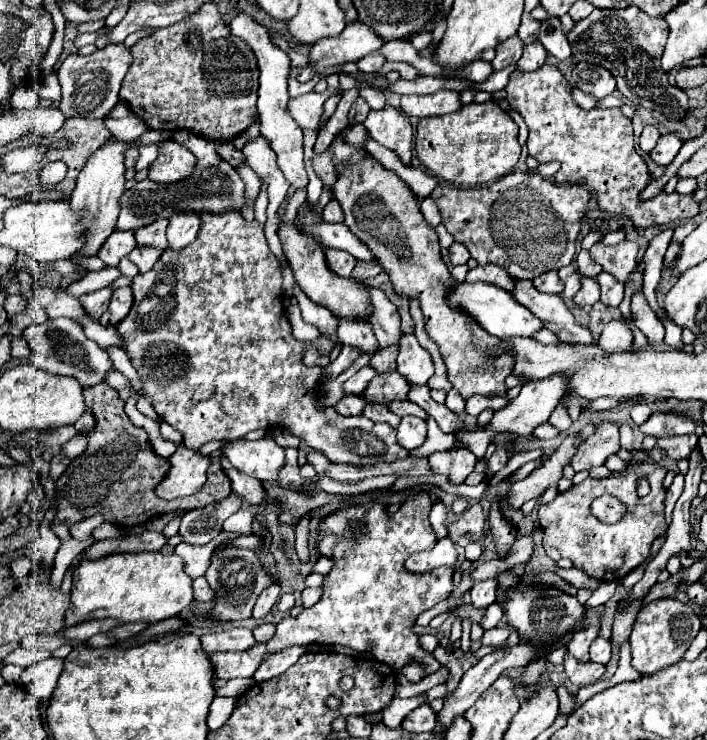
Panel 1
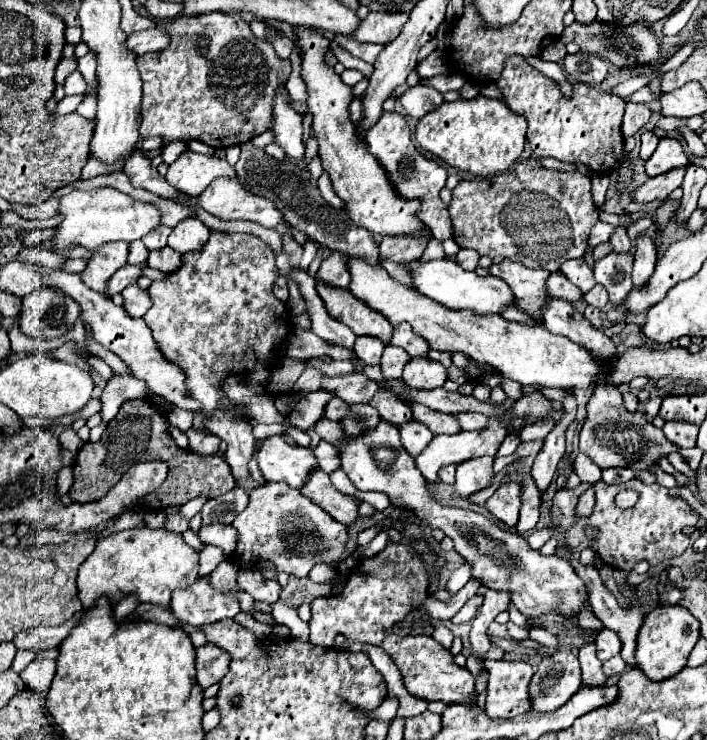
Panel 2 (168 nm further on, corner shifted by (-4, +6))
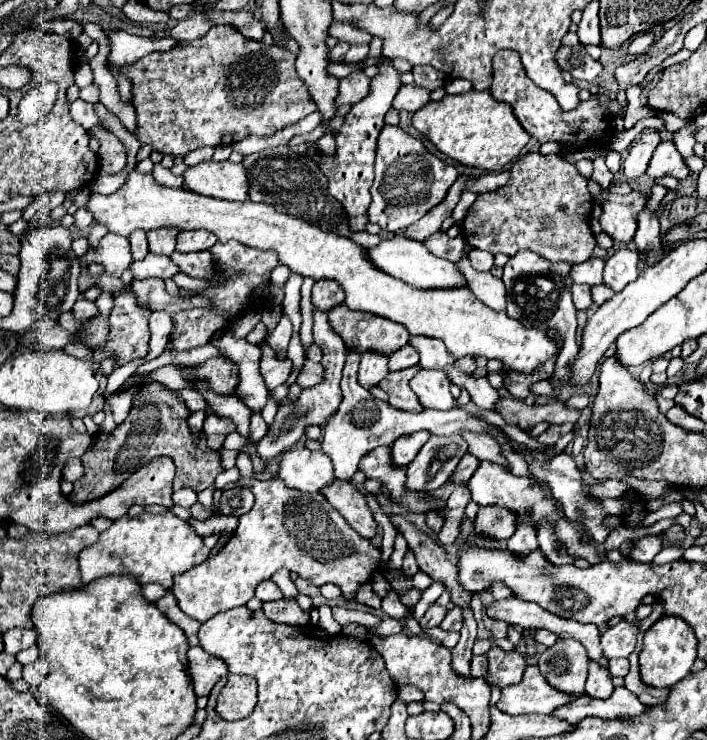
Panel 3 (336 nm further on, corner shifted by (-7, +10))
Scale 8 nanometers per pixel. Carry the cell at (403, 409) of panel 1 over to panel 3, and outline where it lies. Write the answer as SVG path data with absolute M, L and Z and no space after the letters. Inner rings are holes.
M464 434L462 438L468 442L468 452L472 452L476 458L500 464L502 468L510 470L506 458L502 456L500 444L492 436L488 436L488 434Z

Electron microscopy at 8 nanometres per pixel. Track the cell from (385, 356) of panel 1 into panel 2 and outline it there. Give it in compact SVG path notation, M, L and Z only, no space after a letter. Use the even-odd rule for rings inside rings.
M385 346L385 352L381 356L381 372L387 380L399 380L401 378L401 370L405 366L405 362L409 360L409 354L405 354L405 350L397 348L397 346Z

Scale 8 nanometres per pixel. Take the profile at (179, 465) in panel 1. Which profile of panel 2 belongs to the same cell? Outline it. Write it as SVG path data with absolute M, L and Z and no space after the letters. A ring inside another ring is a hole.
M187 430L185 432L189 438L189 450L201 456L211 456L219 452L219 438L213 434L197 434L197 430Z

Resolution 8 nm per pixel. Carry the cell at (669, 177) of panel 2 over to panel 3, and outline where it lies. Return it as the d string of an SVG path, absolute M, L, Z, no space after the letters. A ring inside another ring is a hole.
M632 190L626 196L606 192L600 206L602 206L602 216L600 216L600 226L602 230L614 238L614 242L628 244L634 238L636 232L636 210L644 206L646 194L636 194Z

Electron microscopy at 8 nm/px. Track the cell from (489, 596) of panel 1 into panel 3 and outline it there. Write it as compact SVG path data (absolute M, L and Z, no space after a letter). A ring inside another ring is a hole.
M456 606L454 610L450 610L448 614L446 614L446 618L442 620L442 624L440 624L440 628L442 630L460 630L462 628L462 610Z

